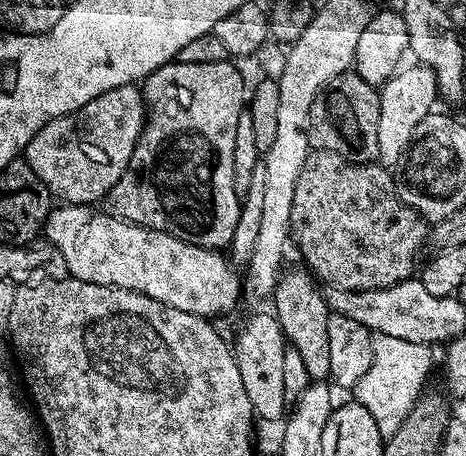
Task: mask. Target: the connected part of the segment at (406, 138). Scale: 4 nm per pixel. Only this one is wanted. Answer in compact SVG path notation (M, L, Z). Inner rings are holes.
M420 65L402 66L379 87L379 153L377 162L382 167L396 168L409 148L411 136L419 126L419 121L433 110L433 102L438 102L437 82L431 69Z

